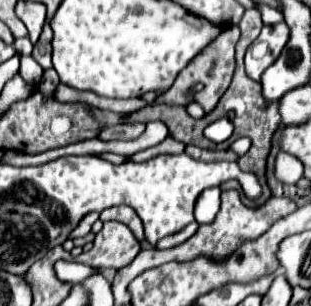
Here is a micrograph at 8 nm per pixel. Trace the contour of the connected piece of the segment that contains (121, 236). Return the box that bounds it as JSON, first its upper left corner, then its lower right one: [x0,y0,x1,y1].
[79,222,140,270]

